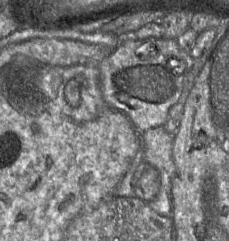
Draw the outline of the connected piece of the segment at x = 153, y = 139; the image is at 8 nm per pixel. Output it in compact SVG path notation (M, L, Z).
M163 126L139 134L142 140L143 158L159 171L165 193L168 195L168 206L172 209L172 184L176 172L173 159L175 136L168 133Z

